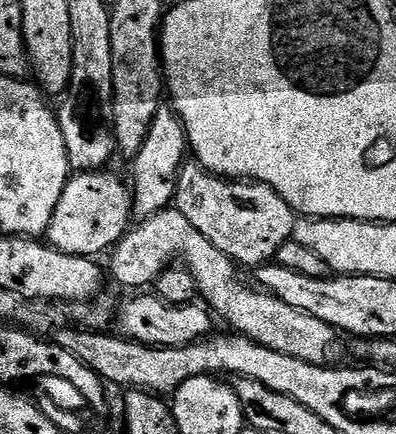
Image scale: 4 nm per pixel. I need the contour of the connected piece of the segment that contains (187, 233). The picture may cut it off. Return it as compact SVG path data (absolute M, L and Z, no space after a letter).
M170 206L159 214L134 223L117 247L112 249L112 256L109 268L123 287L133 288L129 290L144 289L141 288L144 284L152 285L166 268L180 262L191 278L195 278L200 299L216 315L218 312L233 327L230 329L234 333L251 338L271 350L279 350L279 354L324 365L337 348L339 333L336 328L303 310L295 310L295 306L287 306L287 302L272 292L252 283L244 284L237 273L239 268L235 261L223 254L223 250L211 246L211 242L207 242L207 238L203 238L203 234L199 234L199 230L195 230L195 226L191 226L176 207Z

